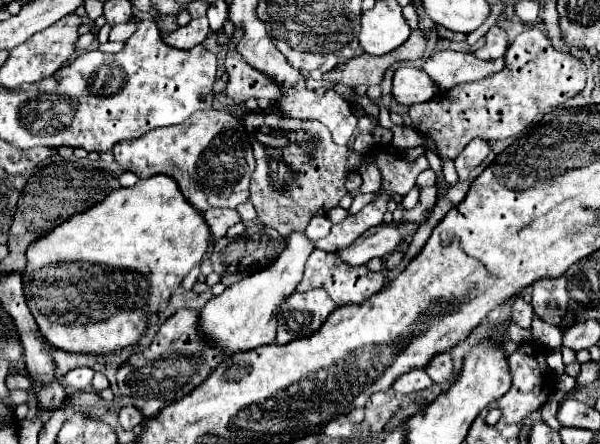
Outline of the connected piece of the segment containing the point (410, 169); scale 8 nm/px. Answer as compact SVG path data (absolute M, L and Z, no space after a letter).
M373 151L375 159L381 167L381 175L383 175L383 185L381 189L385 191L395 191L395 193L409 193L415 187L415 179L421 171L429 169L429 161L425 155L417 157L417 161L409 163L405 161L401 155L391 155L387 157L387 153L381 151Z

